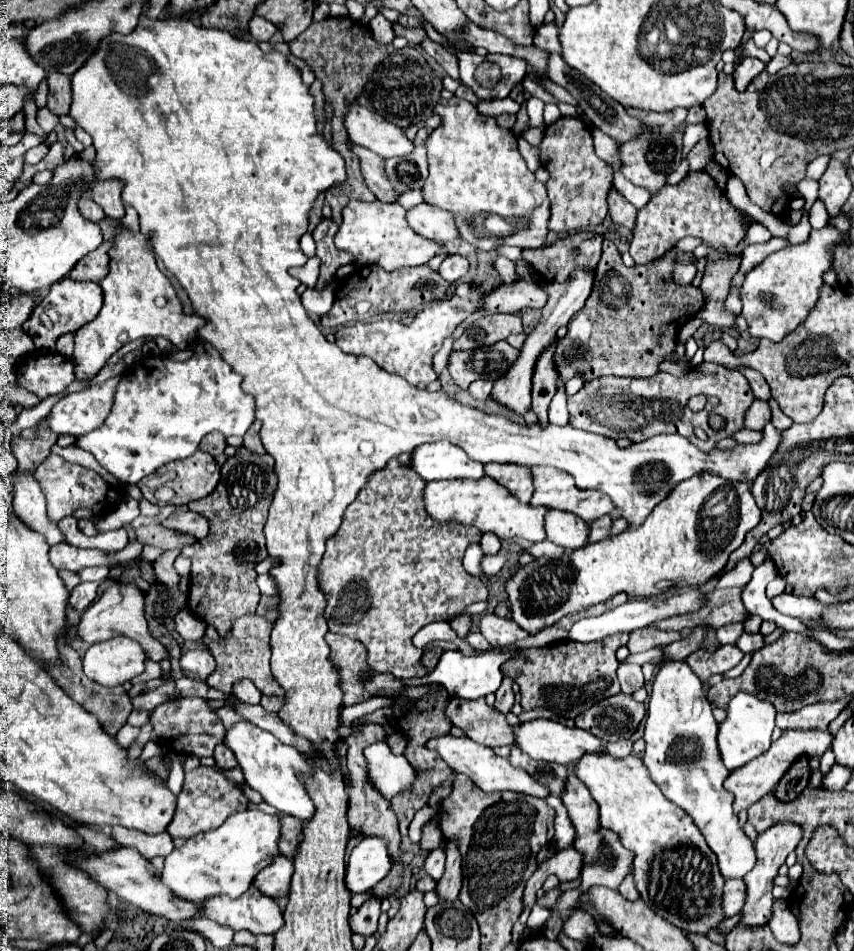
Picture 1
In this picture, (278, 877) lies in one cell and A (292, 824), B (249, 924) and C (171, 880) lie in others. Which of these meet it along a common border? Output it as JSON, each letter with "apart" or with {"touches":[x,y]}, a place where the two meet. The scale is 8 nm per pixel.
{"A":{"touches":[287,857]},"B":{"touches":[263,893]},"C":{"touches":[264,867]}}

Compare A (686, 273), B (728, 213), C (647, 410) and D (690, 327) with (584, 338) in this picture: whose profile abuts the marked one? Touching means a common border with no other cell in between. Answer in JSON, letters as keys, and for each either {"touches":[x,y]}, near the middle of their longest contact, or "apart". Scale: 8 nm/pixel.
{"A":{"touches":[673,272]},"B":{"touches":[655,259]},"C":{"touches":[621,376]},"D":{"touches":[682,325]}}

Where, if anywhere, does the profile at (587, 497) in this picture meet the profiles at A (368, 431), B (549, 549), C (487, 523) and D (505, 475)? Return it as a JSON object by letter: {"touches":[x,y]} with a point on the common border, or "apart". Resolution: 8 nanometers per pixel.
{"A":{"touches":[575,484]},"B":"apart","C":{"touches":[539,505]},"D":{"touches":[533,484]}}

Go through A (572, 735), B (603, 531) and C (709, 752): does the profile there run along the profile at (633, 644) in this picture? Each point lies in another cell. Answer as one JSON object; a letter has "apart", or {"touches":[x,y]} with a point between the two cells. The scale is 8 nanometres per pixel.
{"A":"apart","B":"apart","C":{"touches":[647,650]}}

